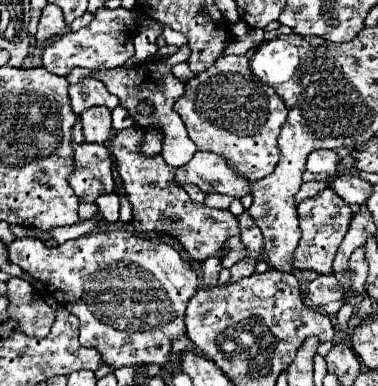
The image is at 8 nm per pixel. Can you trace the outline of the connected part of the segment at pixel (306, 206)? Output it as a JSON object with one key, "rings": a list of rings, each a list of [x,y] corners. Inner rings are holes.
{"rings":[[[326,187],[324,191],[320,191],[314,197],[302,199],[298,205],[298,221],[300,221],[302,237],[300,237],[300,243],[294,251],[294,267],[296,269],[314,269],[322,275],[330,275],[334,255],[336,255],[338,245],[342,243],[342,239],[350,227],[354,213],[356,213],[356,209],[352,205],[348,205],[346,201],[342,201],[336,195],[336,191],[330,187]]]}

